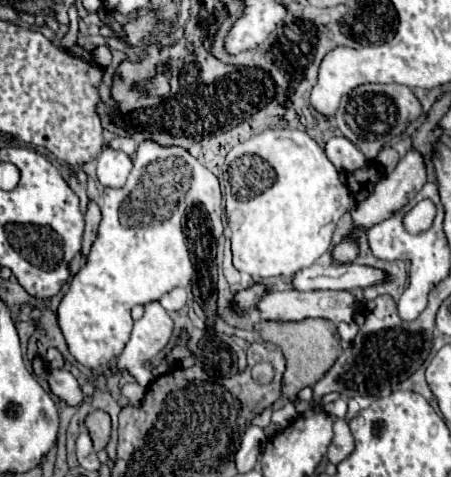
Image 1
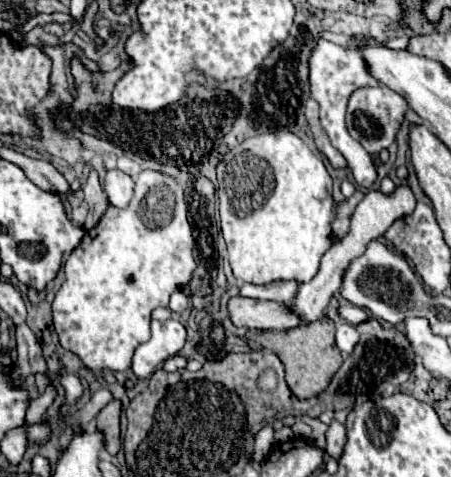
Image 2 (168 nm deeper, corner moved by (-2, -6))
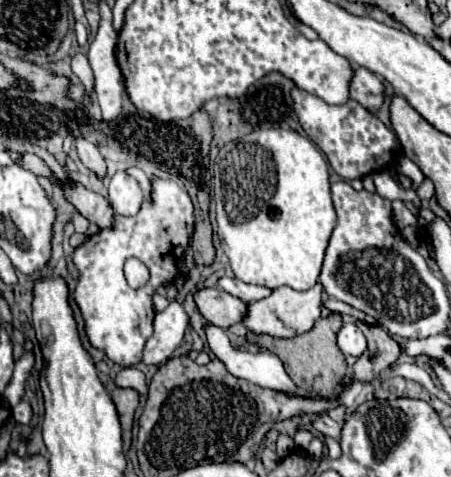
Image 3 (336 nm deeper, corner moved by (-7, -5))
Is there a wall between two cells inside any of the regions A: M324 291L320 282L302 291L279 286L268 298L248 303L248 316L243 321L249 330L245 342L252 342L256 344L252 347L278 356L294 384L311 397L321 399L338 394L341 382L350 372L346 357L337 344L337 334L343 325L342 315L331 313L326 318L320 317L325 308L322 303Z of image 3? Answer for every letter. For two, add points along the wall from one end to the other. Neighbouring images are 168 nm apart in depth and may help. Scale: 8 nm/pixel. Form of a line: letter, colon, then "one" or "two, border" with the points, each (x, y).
A: two, border (320, 317), (307, 331), (292, 337), (275, 337), (266, 333), (249, 331)

